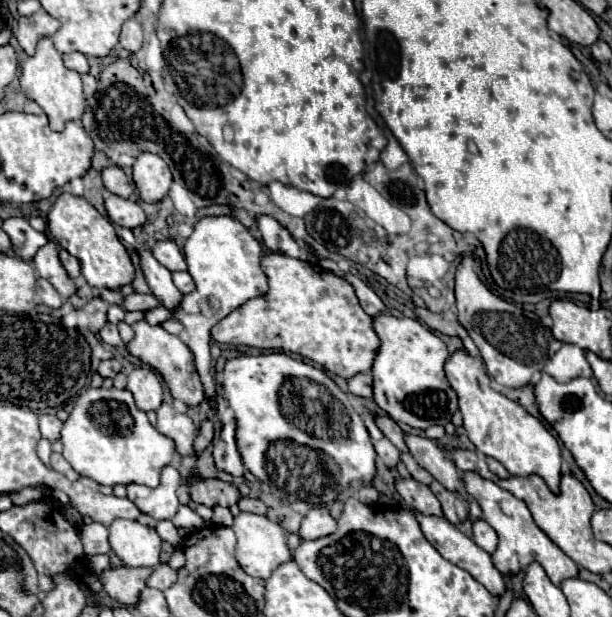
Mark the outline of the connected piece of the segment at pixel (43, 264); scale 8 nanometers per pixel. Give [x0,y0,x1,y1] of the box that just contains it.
[33,242,77,300]

